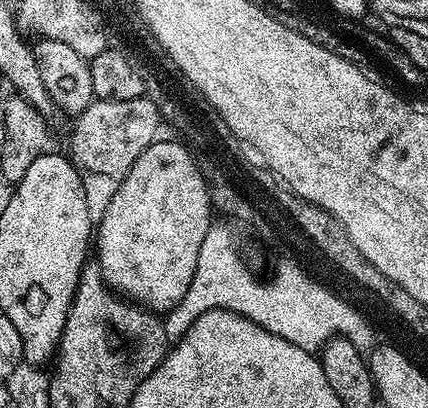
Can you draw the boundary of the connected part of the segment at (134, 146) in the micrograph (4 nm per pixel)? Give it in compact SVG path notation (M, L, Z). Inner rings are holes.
M143 97L132 101L108 101L107 99L95 99L73 120L74 132L70 135L69 158L79 171L90 175L107 175L113 181L122 180L132 169L136 157L144 153L150 144L159 138L158 135L158 107L153 98Z

